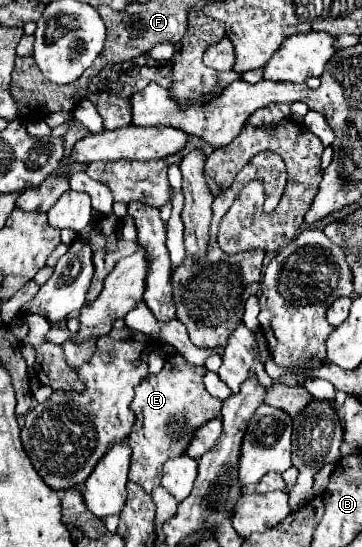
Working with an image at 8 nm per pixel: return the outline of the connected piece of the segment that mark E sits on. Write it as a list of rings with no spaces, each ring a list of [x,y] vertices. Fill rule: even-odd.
[[[168,355],[160,373],[150,373],[146,379],[140,381],[136,397],[130,405],[136,421],[126,439],[132,449],[128,479],[138,483],[146,493],[152,493],[160,485],[162,465],[168,459],[182,457],[194,433],[206,421],[220,417],[220,407],[222,401],[206,391],[202,383],[202,373],[198,369],[188,365],[182,355]]]

